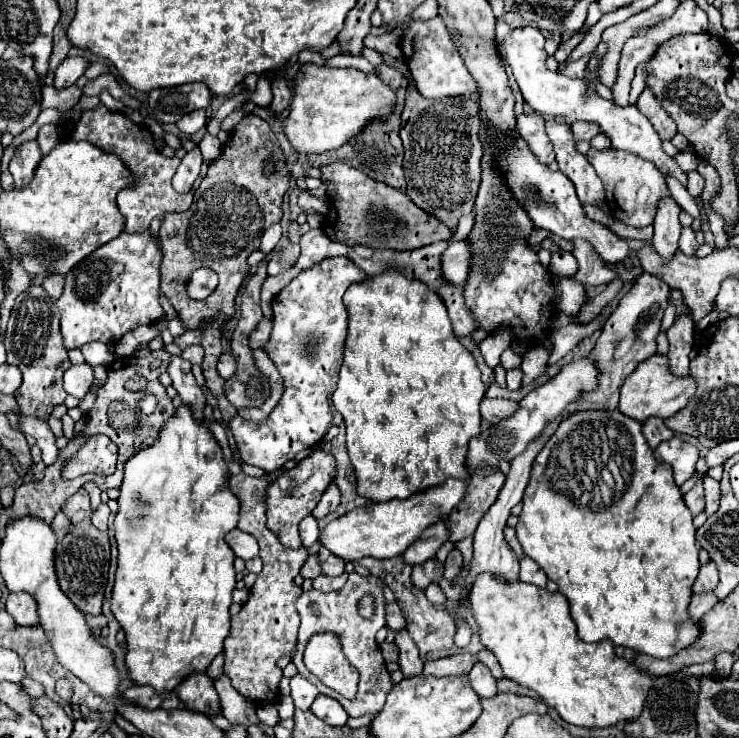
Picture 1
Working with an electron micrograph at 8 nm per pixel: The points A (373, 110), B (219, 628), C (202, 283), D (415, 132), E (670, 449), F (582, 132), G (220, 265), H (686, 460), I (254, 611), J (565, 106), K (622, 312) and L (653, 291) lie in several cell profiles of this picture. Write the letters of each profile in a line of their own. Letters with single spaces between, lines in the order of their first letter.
A
B
C
D
E H
F
G
I
J
K L

